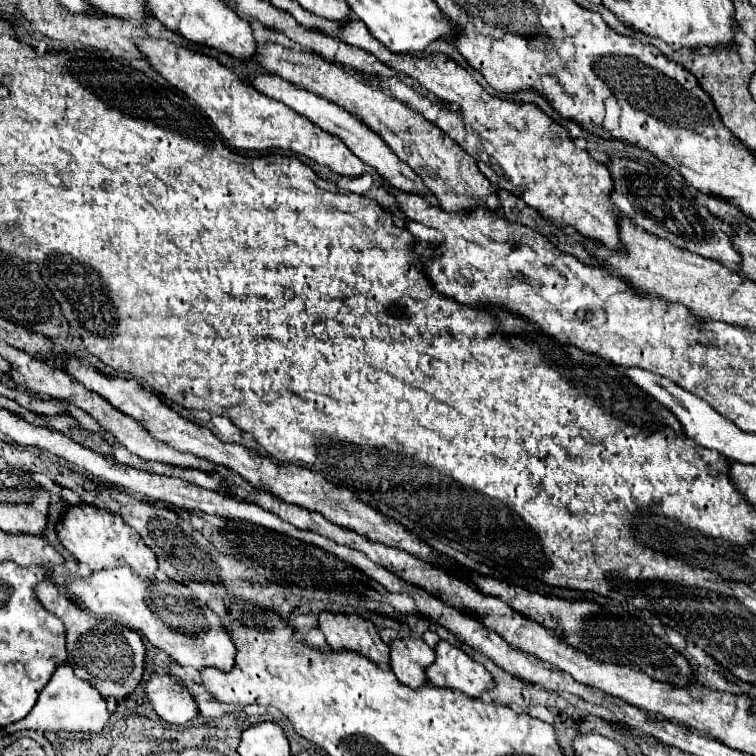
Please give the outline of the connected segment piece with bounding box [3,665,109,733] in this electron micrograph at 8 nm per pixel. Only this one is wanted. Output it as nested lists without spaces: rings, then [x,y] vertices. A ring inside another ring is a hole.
[[[59,665],[51,677],[51,681],[41,691],[41,697],[37,705],[33,707],[33,713],[29,717],[3,727],[5,733],[15,733],[21,729],[33,729],[33,731],[69,731],[69,733],[99,733],[109,719],[109,711],[105,705],[105,699],[99,695],[95,687],[89,685],[89,681],[81,681],[75,677],[71,665]]]

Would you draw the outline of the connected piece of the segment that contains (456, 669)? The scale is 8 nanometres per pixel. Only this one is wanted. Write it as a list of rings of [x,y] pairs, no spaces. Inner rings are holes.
[[[447,641],[437,643],[435,661],[425,669],[425,675],[433,685],[457,689],[469,697],[479,697],[483,691],[493,687],[491,673]]]

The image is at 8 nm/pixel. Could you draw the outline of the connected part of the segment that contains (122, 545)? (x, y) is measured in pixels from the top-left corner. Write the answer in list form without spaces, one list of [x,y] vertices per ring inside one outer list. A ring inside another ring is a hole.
[[[89,503],[67,505],[61,515],[61,525],[57,527],[57,537],[61,545],[79,563],[85,563],[91,571],[111,569],[119,565],[129,565],[133,567],[135,573],[141,573],[141,575],[153,575],[157,571],[157,559],[153,557],[153,551],[119,517],[119,513],[111,513],[107,509],[101,509]]]

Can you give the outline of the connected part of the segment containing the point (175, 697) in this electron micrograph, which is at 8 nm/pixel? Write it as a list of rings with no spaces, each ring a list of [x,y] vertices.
[[[151,675],[145,695],[153,711],[167,723],[185,725],[197,715],[197,705],[183,685],[171,685],[169,675]]]

